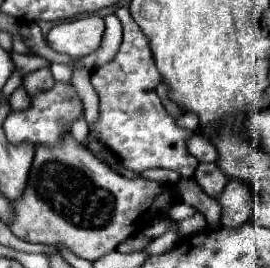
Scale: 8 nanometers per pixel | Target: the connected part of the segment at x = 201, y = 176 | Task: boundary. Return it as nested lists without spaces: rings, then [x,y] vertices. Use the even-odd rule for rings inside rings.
[[[199,163],[193,179],[201,185],[201,189],[203,189],[209,197],[217,197],[217,195],[223,191],[225,183],[229,181],[229,179],[221,173],[221,169],[217,167],[217,163]]]

